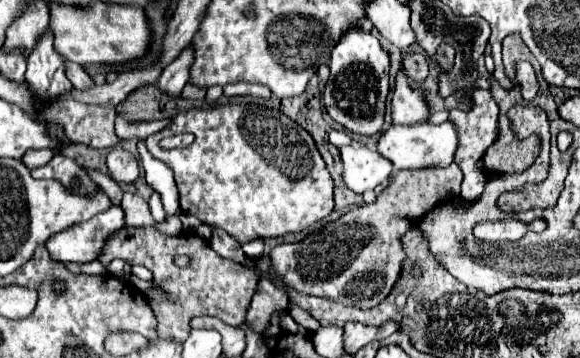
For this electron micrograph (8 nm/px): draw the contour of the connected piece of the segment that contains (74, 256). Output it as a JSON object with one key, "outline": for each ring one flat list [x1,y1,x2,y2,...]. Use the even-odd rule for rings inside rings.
{"outline":[[110,208,106,214,82,222,70,228,68,234,52,236,46,244,50,256,54,260,70,260,70,262,92,262,102,252,106,238,116,230,122,228,122,208]]}

